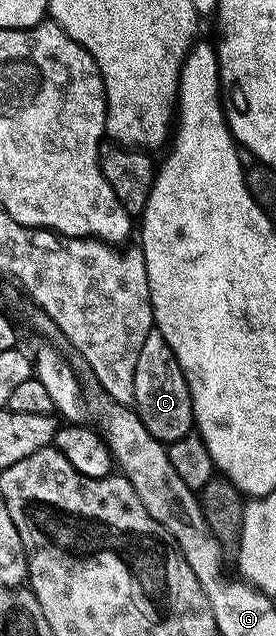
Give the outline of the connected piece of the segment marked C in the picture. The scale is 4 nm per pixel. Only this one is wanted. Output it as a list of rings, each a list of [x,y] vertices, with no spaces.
[[[152,329],[145,337],[145,345],[141,345],[134,389],[133,405],[139,412],[145,429],[149,429],[149,433],[153,433],[153,437],[157,437],[160,443],[170,445],[181,437],[192,434],[195,414],[191,404],[191,390],[173,349],[169,349],[169,341],[165,341],[165,337],[157,329]]]

